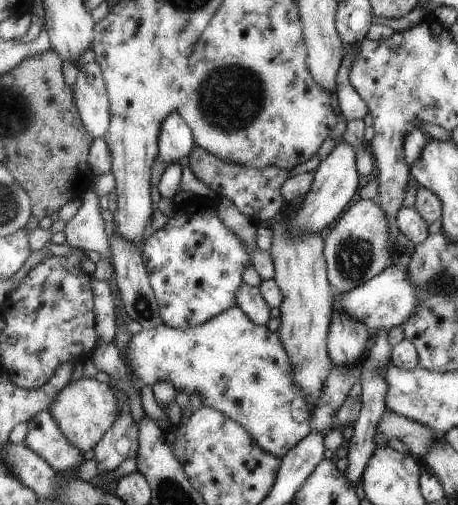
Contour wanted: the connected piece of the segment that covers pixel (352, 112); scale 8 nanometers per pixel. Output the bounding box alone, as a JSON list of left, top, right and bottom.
[335,51,368,121]

